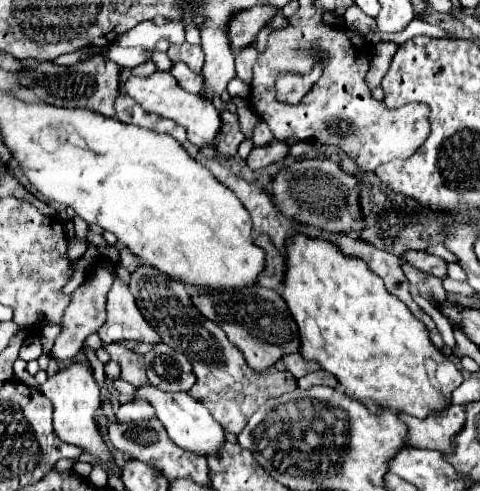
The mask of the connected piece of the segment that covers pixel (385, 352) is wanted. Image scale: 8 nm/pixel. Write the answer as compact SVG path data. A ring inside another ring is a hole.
M297 235L289 243L287 271L281 295L301 333L301 355L307 361L317 361L325 371L333 373L343 385L345 393L357 401L365 401L369 409L393 409L425 419L441 413L451 401L451 393L463 383L463 373L437 349L429 337L429 329L413 317L405 303L393 297L383 281L369 271L365 261L345 257L335 245Z

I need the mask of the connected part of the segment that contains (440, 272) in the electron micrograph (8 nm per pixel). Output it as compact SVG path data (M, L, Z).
M407 251L405 255L401 255L403 261L409 261L411 265L415 265L417 269L425 271L425 273L431 273L439 279L447 277L447 263L435 255L429 255L425 251Z

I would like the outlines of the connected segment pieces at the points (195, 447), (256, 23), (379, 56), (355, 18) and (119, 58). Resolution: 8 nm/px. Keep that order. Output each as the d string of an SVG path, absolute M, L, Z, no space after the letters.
M147 385L147 387L139 387L135 399L147 399L155 407L157 419L167 429L171 441L175 441L181 449L185 449L193 455L207 457L207 455L219 453L221 445L225 443L225 431L221 429L221 425L209 415L205 405L195 401L189 393L165 393L161 389L157 389L155 385Z
M257 5L247 11L239 11L227 25L227 35L233 49L243 49L255 43L259 31L281 13L273 5Z
M379 41L375 47L373 47L373 57L371 57L371 69L369 69L369 75L367 75L367 81L369 81L369 87L379 87L381 85L381 79L385 77L385 73L389 71L391 67L391 59L393 55L397 53L399 45L393 43L393 41Z
M351 7L347 9L345 13L345 23L349 29L355 29L359 33L369 33L369 31L375 31L375 19L373 17L367 17L359 7Z
M119 45L109 47L109 57L127 69L141 65L145 61L145 53L147 49L141 49L141 47L119 47Z

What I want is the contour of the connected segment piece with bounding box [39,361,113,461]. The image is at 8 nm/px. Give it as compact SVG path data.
M81 361L81 363L67 365L65 369L55 373L53 377L49 377L47 383L41 385L39 389L55 405L53 425L55 425L55 433L59 435L59 439L63 439L67 443L73 443L73 445L85 449L87 453L97 455L103 461L111 461L113 459L109 447L105 445L105 441L101 439L101 433L97 431L95 419L93 419L93 413L99 409L101 399L99 399L99 385L93 379L93 369L91 369L89 363Z

